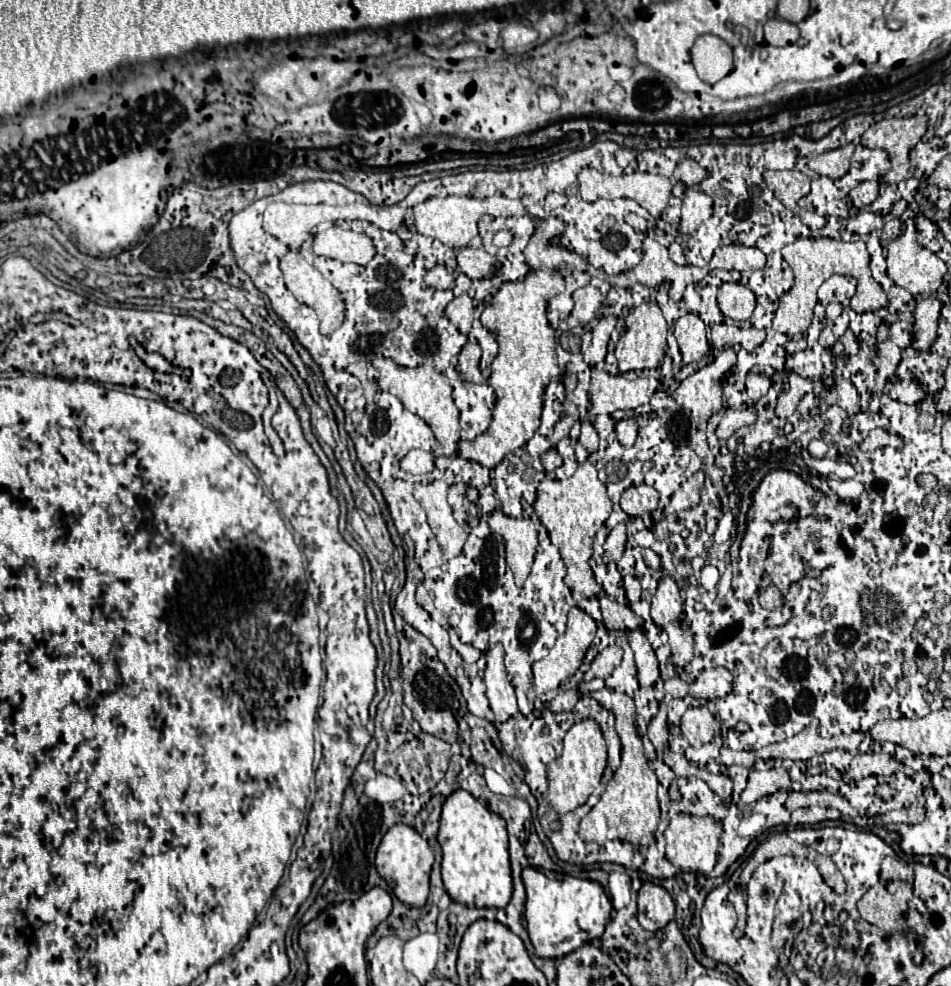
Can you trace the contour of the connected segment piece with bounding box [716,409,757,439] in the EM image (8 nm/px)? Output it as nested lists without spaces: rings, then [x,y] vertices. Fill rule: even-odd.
[[[730,410],[726,412],[720,424],[716,428],[717,435],[722,439],[728,439],[739,428],[755,422],[757,411],[749,412],[748,410]]]

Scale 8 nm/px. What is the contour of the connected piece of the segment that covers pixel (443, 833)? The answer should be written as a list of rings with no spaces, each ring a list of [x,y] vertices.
[[[457,789],[442,806],[437,841],[443,851],[443,885],[453,901],[469,907],[507,907],[513,881],[507,855],[507,825],[501,815],[489,811],[465,789]]]

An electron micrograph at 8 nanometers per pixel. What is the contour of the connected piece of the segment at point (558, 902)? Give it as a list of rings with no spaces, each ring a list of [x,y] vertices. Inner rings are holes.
[[[525,867],[521,877],[527,891],[525,901],[527,931],[539,957],[561,959],[563,955],[603,935],[613,905],[605,889],[597,881],[577,879],[569,875],[545,875],[535,867]]]

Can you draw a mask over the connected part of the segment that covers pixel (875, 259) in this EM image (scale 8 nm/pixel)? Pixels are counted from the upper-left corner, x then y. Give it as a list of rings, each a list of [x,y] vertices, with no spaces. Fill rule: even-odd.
[[[884,254],[874,255],[870,260],[870,268],[872,271],[873,278],[882,286],[884,287],[884,291],[892,291],[894,289],[894,282],[888,278],[886,274],[886,258]]]

